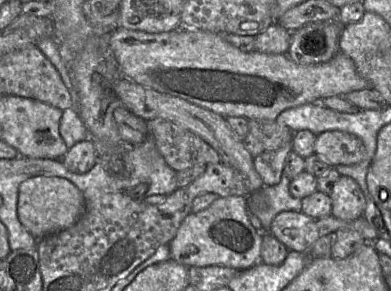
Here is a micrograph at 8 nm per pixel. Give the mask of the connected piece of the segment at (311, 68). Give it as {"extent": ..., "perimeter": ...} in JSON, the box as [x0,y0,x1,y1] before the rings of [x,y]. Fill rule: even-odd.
{"extent":[110,26,370,121],"perimeter":[[[184,26],[164,33],[117,28],[110,34],[110,47],[123,77],[224,117],[274,121],[286,109],[370,87],[369,82],[357,73],[353,60],[341,52],[327,62],[299,65],[286,54],[243,51],[227,42],[222,35]]]}

